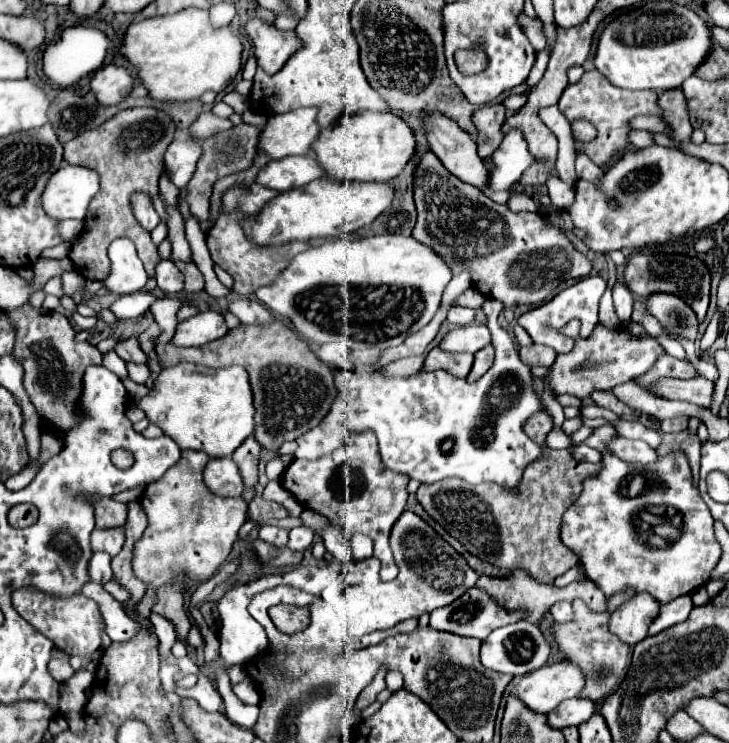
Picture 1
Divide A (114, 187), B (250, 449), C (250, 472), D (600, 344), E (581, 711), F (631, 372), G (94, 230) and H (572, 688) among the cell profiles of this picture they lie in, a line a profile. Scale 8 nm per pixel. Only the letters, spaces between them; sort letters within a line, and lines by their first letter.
A G
B C
D F
E
H

